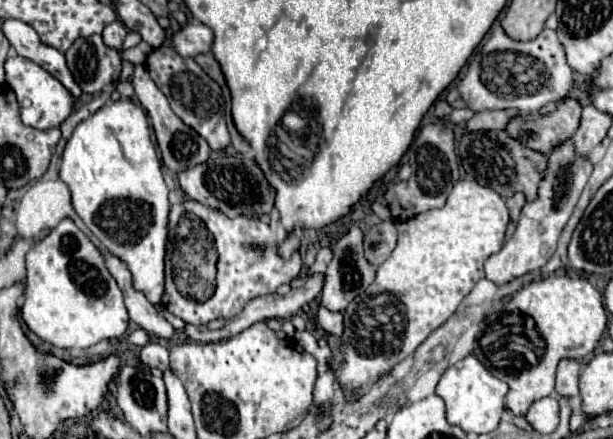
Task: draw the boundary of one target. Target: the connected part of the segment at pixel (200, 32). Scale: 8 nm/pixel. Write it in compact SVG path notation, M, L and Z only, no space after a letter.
M189 21L187 25L181 27L181 31L173 35L173 47L181 57L205 55L211 51L211 45L213 31L199 21Z

